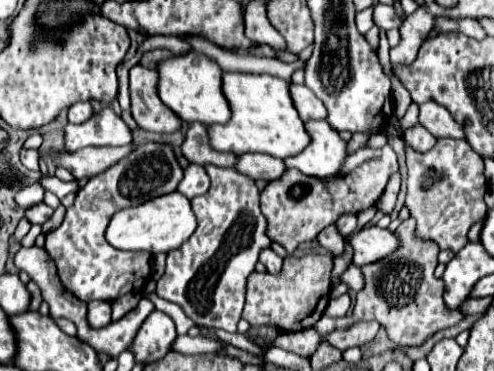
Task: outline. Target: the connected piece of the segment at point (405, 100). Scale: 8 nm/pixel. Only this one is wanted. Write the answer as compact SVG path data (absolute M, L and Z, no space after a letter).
M392 73L391 76L391 89L394 103L394 115L396 117L403 117L407 111L407 108L412 103L412 99L410 93L406 90L394 73Z

